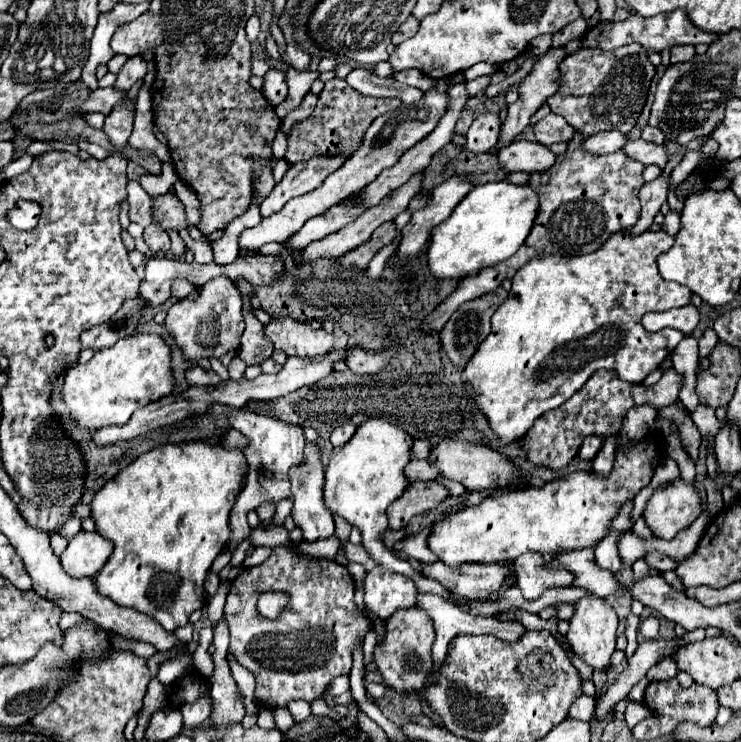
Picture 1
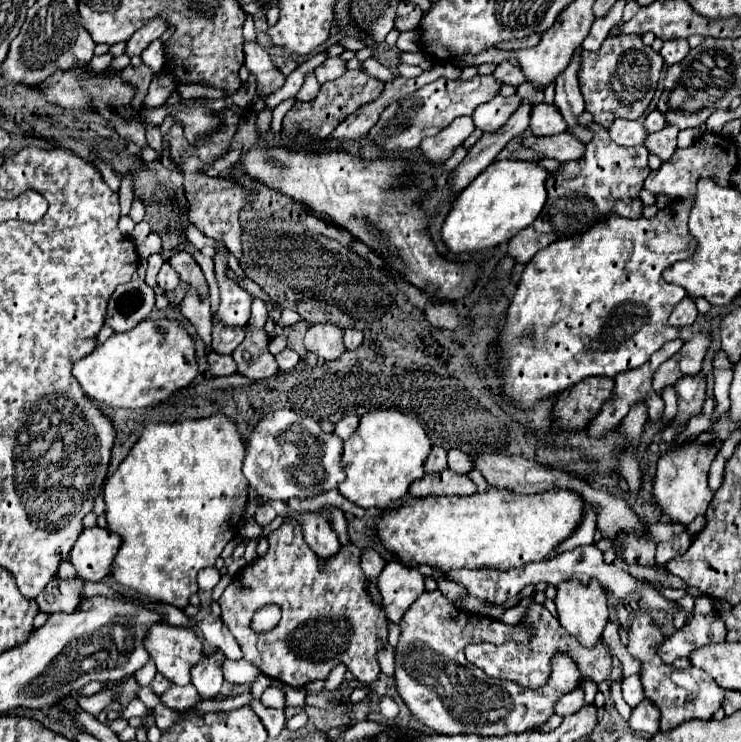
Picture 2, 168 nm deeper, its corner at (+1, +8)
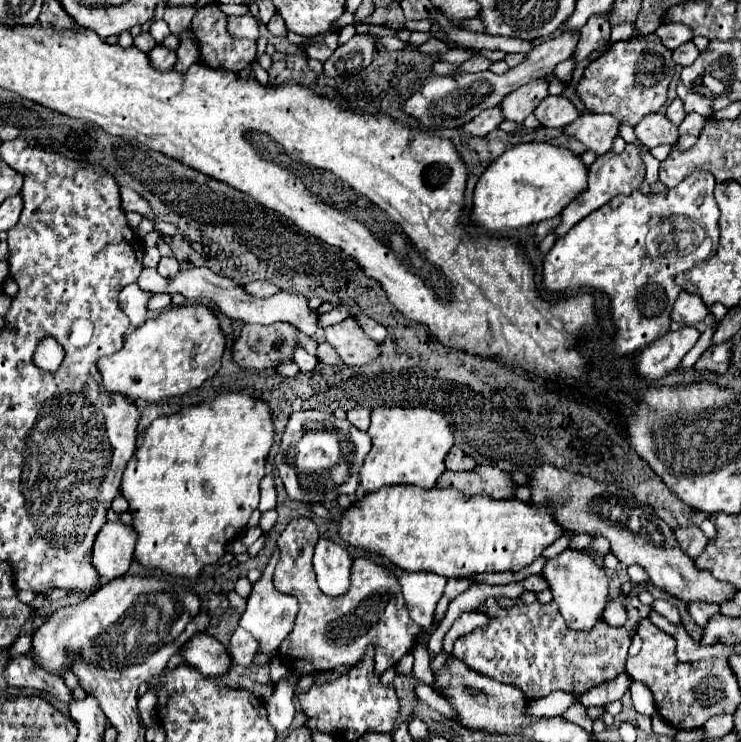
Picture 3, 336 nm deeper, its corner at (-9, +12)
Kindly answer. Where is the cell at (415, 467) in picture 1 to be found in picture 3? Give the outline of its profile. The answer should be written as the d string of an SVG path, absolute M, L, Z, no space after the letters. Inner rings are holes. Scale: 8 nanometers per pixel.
M454 446L448 456L446 456L446 470L452 470L452 472L468 472L476 468L476 462L474 458L466 456L458 446Z

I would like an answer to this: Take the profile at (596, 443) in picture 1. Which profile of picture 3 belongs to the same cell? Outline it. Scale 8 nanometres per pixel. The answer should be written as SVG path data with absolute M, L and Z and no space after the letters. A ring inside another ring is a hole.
M682 326L676 332L668 332L656 343L642 350L636 366L638 374L646 380L660 380L662 376L678 368L678 364L682 362L686 352L698 342L700 335L692 326Z

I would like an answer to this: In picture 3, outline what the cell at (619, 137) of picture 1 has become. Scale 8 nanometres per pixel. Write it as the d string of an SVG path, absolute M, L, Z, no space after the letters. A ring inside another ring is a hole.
M660 112L644 116L642 122L638 122L634 130L640 142L646 144L648 148L654 148L660 144L674 146L678 140L678 126L670 124L670 120Z

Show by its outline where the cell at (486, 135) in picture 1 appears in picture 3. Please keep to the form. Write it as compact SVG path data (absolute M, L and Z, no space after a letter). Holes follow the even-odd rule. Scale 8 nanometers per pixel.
M532 80L520 86L516 92L508 94L502 100L502 114L506 120L524 122L526 116L534 112L534 108L548 96L548 82L546 80Z

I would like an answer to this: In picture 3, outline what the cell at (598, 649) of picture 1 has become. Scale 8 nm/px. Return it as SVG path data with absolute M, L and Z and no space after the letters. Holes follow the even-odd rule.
M568 548L558 556L546 560L542 578L548 582L554 602L558 604L560 614L572 630L590 630L602 616L602 610L608 600L608 578L604 574L604 568L600 568L592 560L592 556Z

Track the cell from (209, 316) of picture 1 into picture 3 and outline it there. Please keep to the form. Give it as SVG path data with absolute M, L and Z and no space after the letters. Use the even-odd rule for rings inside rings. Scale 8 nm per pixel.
M256 280L256 282L250 282L244 286L244 290L252 296L260 296L260 298L266 298L266 296L272 296L278 292L276 284L272 282L264 282L264 280Z

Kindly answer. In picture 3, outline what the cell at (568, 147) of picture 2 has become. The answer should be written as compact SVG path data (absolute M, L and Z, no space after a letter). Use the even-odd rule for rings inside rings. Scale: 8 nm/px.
M582 114L578 120L566 126L566 134L578 138L588 150L598 154L610 152L614 146L614 138L620 132L622 122L616 120L612 114Z

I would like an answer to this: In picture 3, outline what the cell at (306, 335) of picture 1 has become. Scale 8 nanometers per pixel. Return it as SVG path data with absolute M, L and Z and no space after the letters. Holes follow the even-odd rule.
M354 318L324 328L326 342L336 348L342 362L348 366L362 366L380 356L380 344L370 340Z

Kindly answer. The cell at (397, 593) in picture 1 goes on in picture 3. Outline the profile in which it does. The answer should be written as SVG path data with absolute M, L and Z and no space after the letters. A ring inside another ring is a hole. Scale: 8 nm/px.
M402 572L398 578L410 618L424 630L434 624L434 610L444 594L446 578L432 572Z

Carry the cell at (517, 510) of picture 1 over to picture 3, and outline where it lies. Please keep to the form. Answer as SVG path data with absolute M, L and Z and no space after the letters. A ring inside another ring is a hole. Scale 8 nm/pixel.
M384 486L376 492L368 492L364 494L358 502L352 502L340 516L340 522L338 522L338 536L352 544L352 546L358 546L358 548L364 548L372 554L378 554L382 558L388 558L396 568L402 568L402 570L408 570L408 572L434 572L434 574L440 574L440 576L446 576L446 578L470 578L470 576L476 576L476 574L486 574L486 572L518 572L522 568L526 568L528 564L532 564L546 546L550 546L556 538L560 538L562 534L562 528L560 524L554 520L552 512L548 508L536 508L536 504L526 504L526 502L520 502L520 500L492 500L490 496L468 496L468 494L462 494L458 492L456 488L430 488L430 490L420 490L416 486Z

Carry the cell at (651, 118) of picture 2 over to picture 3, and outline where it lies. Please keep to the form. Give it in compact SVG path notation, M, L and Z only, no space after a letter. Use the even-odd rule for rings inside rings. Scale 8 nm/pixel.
M676 98L670 106L668 106L668 110L666 110L666 116L674 122L674 124L680 124L684 118L686 118L686 112L684 112L684 104Z

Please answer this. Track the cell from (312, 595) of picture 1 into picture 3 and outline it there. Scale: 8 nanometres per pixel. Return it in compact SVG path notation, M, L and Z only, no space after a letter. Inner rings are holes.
M294 518L278 538L280 558L274 570L274 586L278 590L288 590L288 594L300 602L296 626L280 644L280 658L284 662L294 660L294 674L306 676L344 664L352 666L372 644L376 648L376 674L382 674L412 650L412 644L416 644L416 634L422 632L420 626L408 616L408 608L404 610L398 578L394 576L394 570L386 570L368 558L356 558L350 592L340 598L324 596L312 568L318 538L318 528L310 518Z

